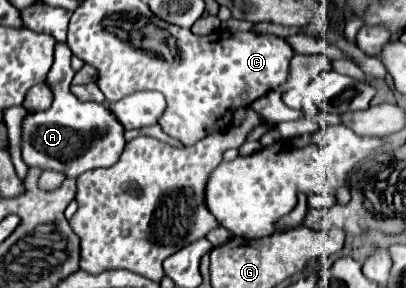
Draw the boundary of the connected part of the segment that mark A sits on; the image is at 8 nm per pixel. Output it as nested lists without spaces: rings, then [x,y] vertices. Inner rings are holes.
[[[56,44],[54,64],[48,74],[48,86],[52,88],[54,102],[44,112],[26,114],[22,120],[22,160],[28,168],[62,172],[66,178],[78,178],[82,172],[92,168],[106,168],[118,162],[124,150],[124,128],[104,104],[80,102],[70,92],[74,70],[70,66],[70,48]]]

